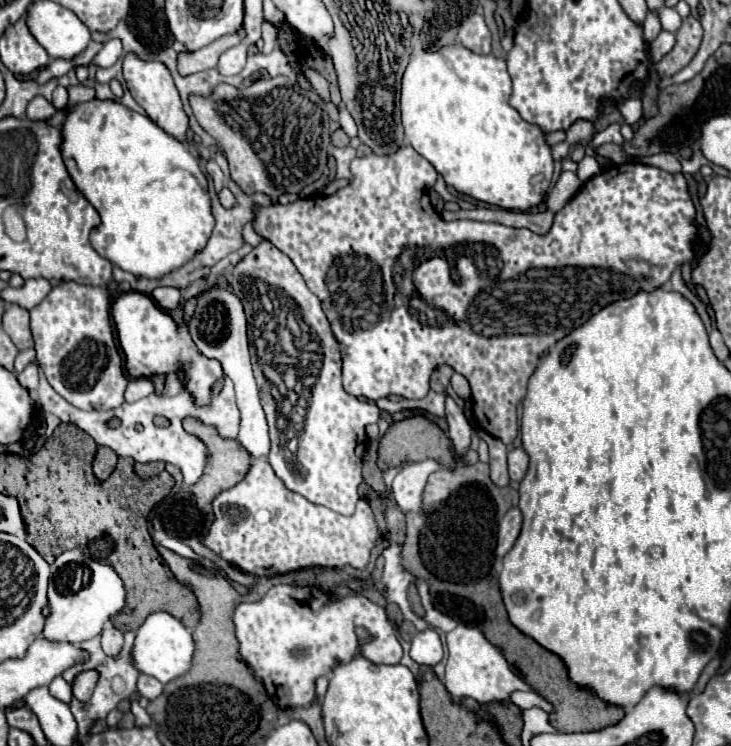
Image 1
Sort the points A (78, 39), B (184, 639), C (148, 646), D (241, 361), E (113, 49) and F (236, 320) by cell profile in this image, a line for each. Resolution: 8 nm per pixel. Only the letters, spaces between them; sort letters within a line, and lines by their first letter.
A
B C
D F
E

